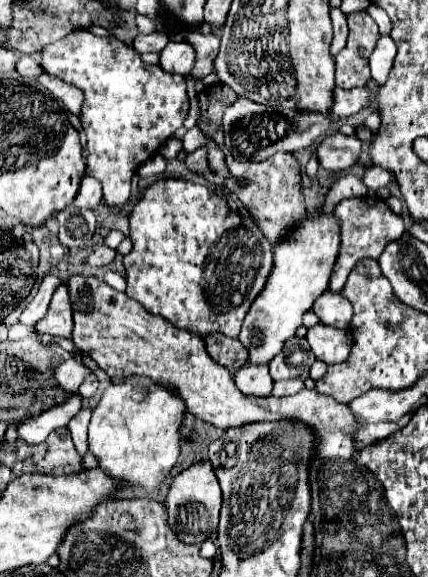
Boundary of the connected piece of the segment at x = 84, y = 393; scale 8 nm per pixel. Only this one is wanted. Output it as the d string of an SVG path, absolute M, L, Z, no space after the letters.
M89 374L78 388L79 398L82 400L93 396L96 393L97 388L98 381L96 376L94 374Z

